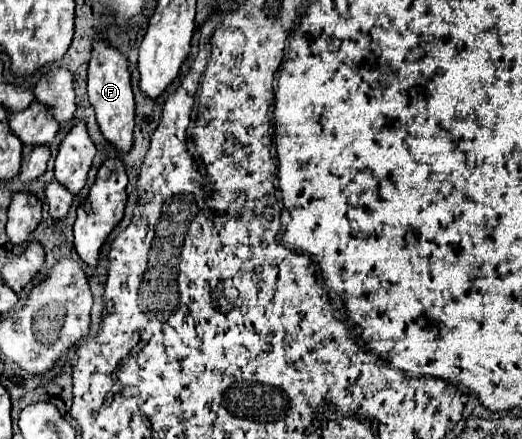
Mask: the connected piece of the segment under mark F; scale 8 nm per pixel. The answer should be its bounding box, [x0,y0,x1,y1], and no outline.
[87,41,135,153]

